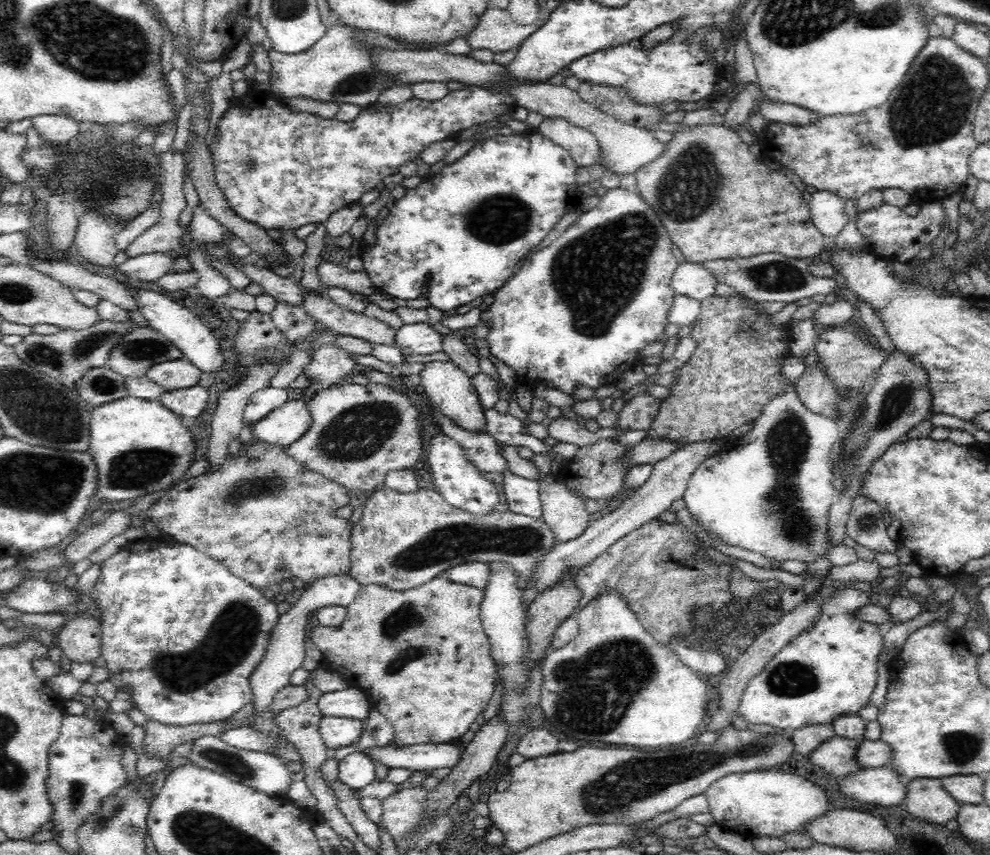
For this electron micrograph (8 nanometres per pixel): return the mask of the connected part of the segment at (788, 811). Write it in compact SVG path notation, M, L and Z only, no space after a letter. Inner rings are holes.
M750 770L727 774L705 791L709 813L729 833L745 838L782 837L784 832L805 832L805 826L826 814L828 800L818 785L803 777L778 770Z

